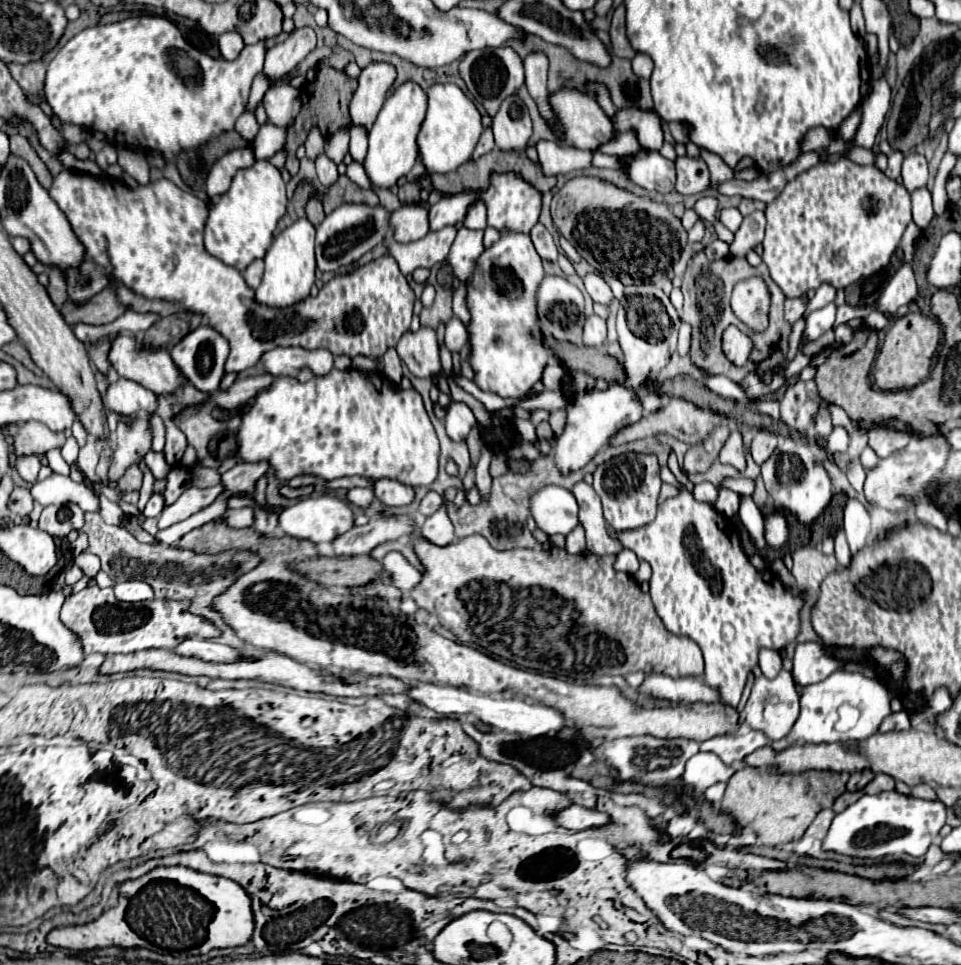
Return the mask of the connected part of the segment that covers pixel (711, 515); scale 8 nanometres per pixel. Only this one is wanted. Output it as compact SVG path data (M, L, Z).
M681 490L679 496L667 498L659 510L657 518L643 526L641 530L619 532L619 542L633 550L639 560L645 560L653 568L653 576L649 580L649 594L657 608L659 618L665 622L667 630L679 636L689 636L695 640L705 658L703 682L719 692L723 704L737 708L745 682L751 670L757 666L757 654L761 648L781 650L789 642L793 642L799 634L799 610L803 600L793 596L777 578L775 572L757 572L747 556L741 550L741 542L737 536L737 528L729 524L723 514L719 514L713 506L699 502L687 490Z

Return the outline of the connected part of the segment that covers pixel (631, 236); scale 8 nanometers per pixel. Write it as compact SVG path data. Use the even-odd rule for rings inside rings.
M595 176L569 180L553 196L551 216L561 236L575 246L583 260L623 284L659 282L687 244L687 232L667 204L637 196Z

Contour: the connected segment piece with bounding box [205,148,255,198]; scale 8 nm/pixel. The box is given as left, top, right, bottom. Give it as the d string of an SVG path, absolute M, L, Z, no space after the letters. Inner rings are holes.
M247 148L247 150L231 150L229 154L225 154L223 158L219 158L213 164L209 176L206 177L206 193L209 194L210 198L225 194L229 190L229 186L231 186L233 176L237 174L237 170L249 168L249 166L253 166L253 162L255 160L253 160L251 148Z

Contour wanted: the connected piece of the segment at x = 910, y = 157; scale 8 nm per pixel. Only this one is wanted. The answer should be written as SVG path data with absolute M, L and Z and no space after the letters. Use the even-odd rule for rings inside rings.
M911 152L905 156L903 160L903 168L901 168L901 178L903 178L903 186L909 192L915 192L919 188L925 188L927 180L929 180L929 170L927 170L927 160L925 156Z

